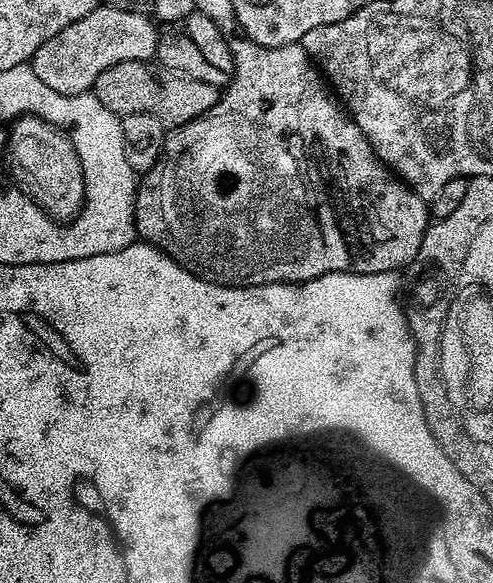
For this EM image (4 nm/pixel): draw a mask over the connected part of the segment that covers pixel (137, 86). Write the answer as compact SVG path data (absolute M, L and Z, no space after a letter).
M158 61L122 62L113 64L113 68L105 68L101 76L97 76L93 92L109 112L117 115L148 114L157 116L164 127L183 126L189 120L209 112L213 104L219 102L220 87L205 84L205 80L193 80L184 74L166 70Z

